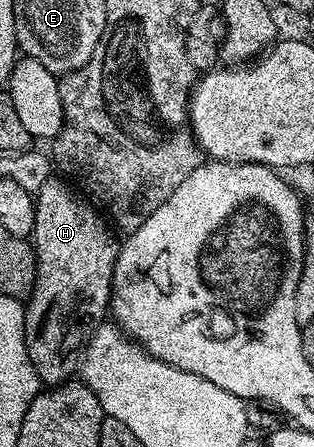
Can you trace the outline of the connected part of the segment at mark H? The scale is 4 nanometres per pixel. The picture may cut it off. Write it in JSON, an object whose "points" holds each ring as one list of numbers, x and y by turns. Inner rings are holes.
{"points":[[57,174,50,175,49,180,43,182,43,186,35,193,35,226,31,243,37,253,37,277,27,300,29,308,24,309,25,355,31,358,38,381,45,386,64,384,76,373,73,371,81,360,85,332,92,328,93,331,100,329,111,308,113,271,119,240,109,233,110,225,104,219,101,221,96,211,98,209,87,202,86,197,72,183]]}

